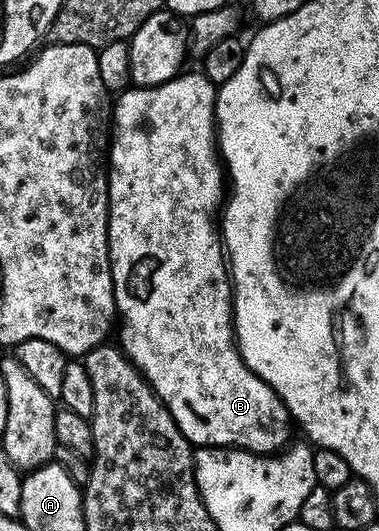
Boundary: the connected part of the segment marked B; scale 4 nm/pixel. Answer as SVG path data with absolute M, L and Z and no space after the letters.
M185 72L177 73L176 77L171 78L168 82L163 82L161 86L132 86L125 89L119 95L120 98L115 99L114 109L110 114L110 149L106 154L106 177L108 179L108 259L110 260L110 268L112 269L112 283L114 284L114 300L116 301L116 313L118 315L118 330L120 326L120 342L118 341L119 349L123 350L124 355L128 357L129 362L140 371L141 376L148 381L149 386L155 392L156 397L163 402L164 406L170 412L170 416L174 420L174 424L182 432L182 436L187 442L192 443L193 447L201 446L226 446L238 450L248 450L251 454L274 454L283 451L289 445L288 426L290 427L290 415L284 406L284 401L276 395L274 388L270 388L270 384L266 384L254 372L250 372L250 368L244 363L240 356L239 350L236 349L236 339L232 333L232 290L230 287L230 274L226 269L226 255L222 249L222 238L212 227L212 209L221 205L222 199L226 194L226 174L222 169L222 163L218 157L218 147L216 145L216 91L217 87L205 76L203 72L196 74L184 74Z

